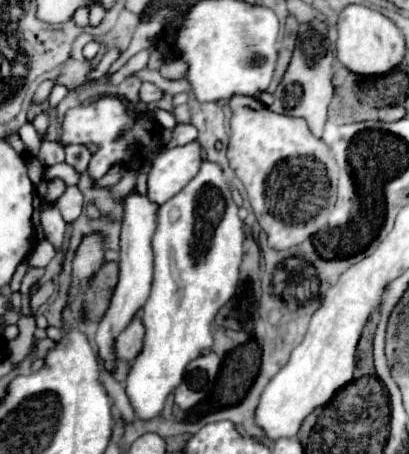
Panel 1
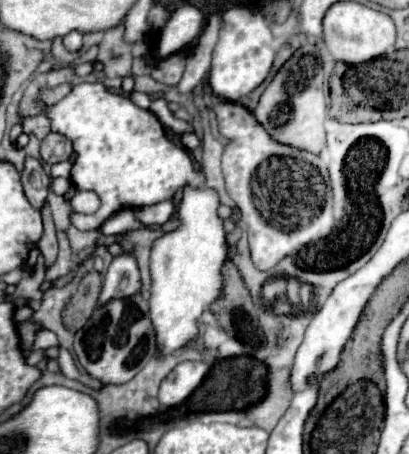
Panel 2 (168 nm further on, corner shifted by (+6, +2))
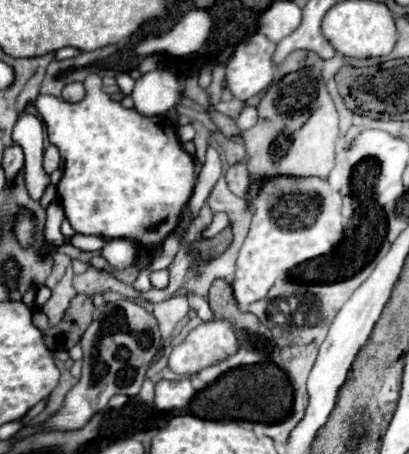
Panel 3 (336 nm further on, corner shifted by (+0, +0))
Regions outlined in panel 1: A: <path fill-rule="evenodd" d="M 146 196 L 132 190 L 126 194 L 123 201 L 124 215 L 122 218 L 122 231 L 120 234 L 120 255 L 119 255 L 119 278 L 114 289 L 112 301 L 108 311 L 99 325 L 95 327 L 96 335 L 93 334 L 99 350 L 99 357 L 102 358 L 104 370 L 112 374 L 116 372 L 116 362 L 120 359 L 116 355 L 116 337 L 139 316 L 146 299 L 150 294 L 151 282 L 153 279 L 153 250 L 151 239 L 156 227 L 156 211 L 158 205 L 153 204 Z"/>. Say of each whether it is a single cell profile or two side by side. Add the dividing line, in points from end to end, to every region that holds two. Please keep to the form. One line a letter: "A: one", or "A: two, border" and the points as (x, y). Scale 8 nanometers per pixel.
A: one

